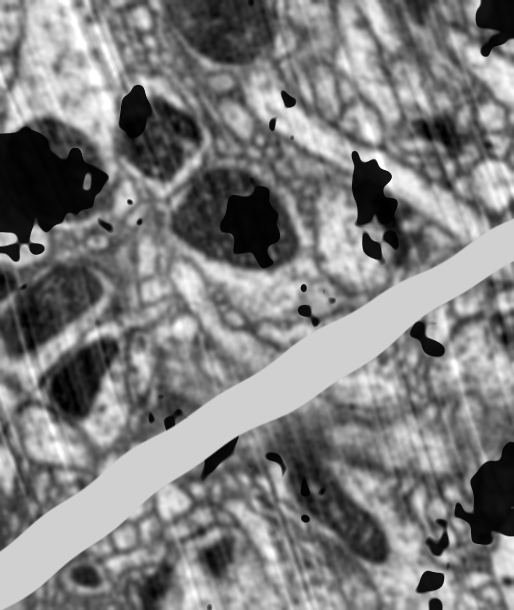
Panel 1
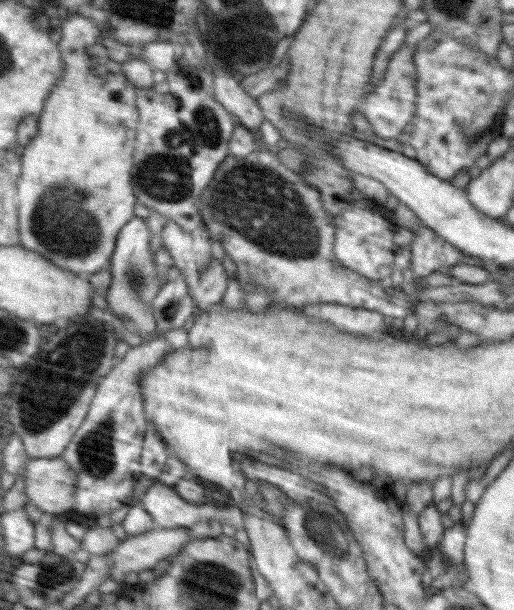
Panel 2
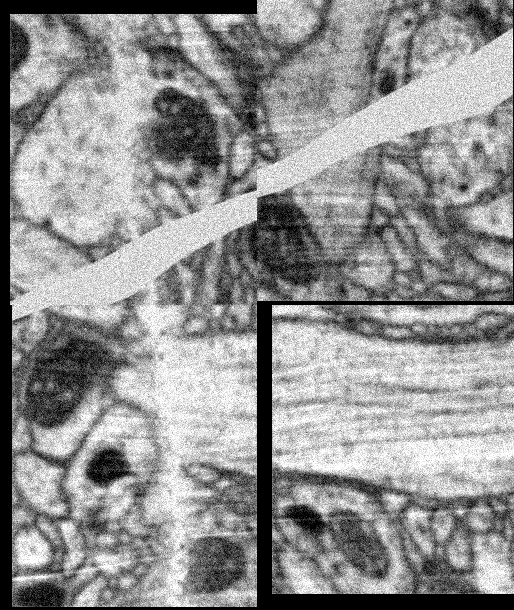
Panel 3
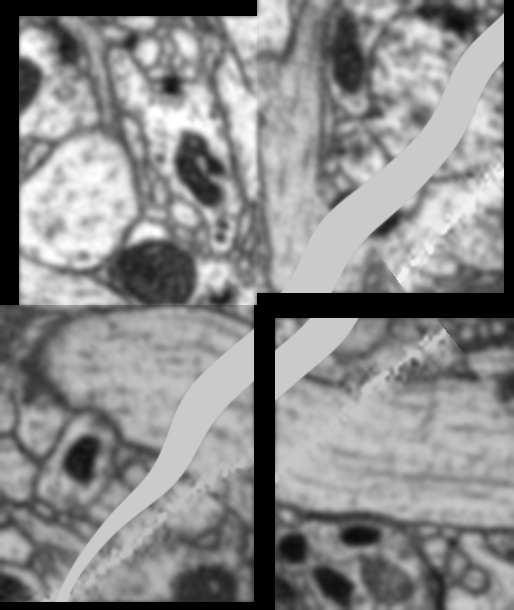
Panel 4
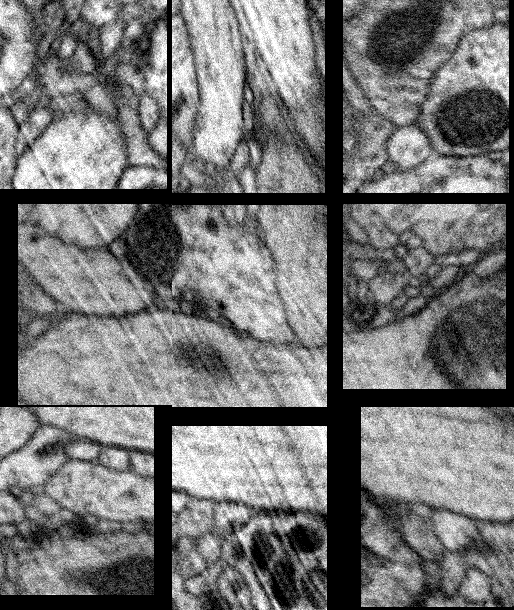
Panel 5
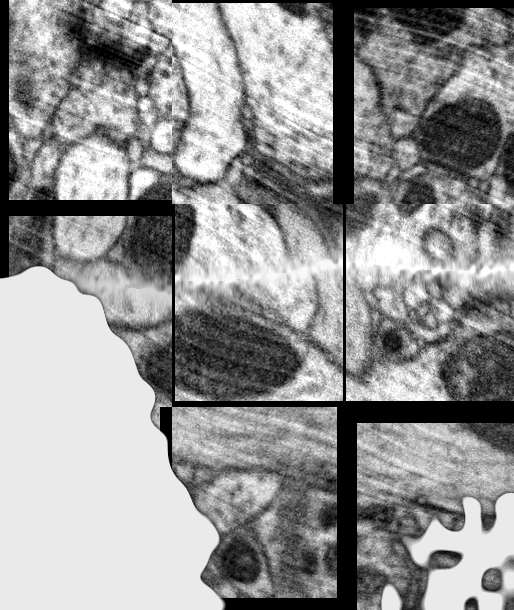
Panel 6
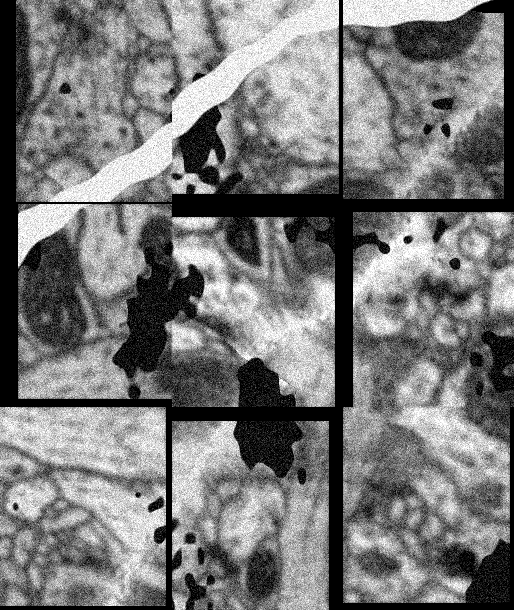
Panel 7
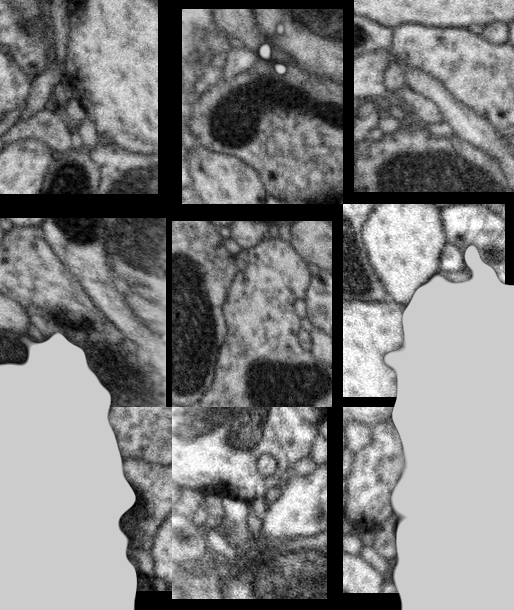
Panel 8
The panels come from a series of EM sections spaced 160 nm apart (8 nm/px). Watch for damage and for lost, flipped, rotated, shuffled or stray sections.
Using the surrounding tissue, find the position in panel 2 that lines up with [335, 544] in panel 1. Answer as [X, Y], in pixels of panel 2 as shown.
[324, 525]

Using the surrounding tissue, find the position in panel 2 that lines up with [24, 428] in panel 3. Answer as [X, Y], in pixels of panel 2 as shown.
[15, 439]

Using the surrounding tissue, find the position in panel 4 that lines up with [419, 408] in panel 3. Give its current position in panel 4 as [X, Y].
[447, 447]

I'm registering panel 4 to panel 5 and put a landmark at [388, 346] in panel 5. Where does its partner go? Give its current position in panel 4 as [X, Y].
[448, 405]

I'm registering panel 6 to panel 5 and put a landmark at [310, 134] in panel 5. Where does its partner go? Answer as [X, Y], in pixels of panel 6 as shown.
[320, 149]

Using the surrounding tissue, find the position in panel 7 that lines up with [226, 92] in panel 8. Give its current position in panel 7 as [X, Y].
[439, 519]

